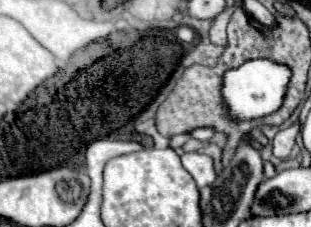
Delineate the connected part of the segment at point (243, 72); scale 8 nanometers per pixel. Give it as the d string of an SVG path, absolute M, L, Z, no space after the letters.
M270 58L246 60L238 68L230 68L222 74L222 104L226 106L226 116L232 122L246 122L274 114L286 96L292 70L288 64L274 62Z

